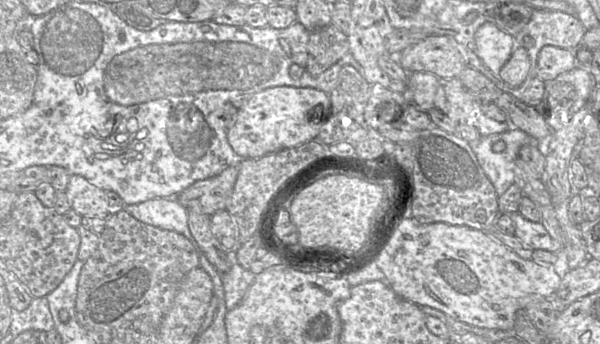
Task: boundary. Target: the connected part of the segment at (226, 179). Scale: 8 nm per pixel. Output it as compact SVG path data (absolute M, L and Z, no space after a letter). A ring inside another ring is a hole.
M231 165L227 167L225 170L223 170L220 174L214 177L194 182L175 197L161 197L161 198L176 198L188 211L196 211L199 213L212 215L218 210L226 209L227 199L232 194L237 176L238 165Z

